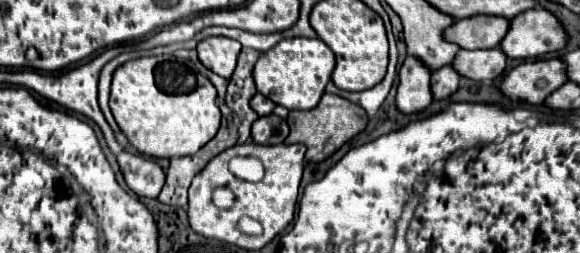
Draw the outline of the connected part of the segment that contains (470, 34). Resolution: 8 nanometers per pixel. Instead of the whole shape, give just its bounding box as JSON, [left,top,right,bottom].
[446,16,510,50]

